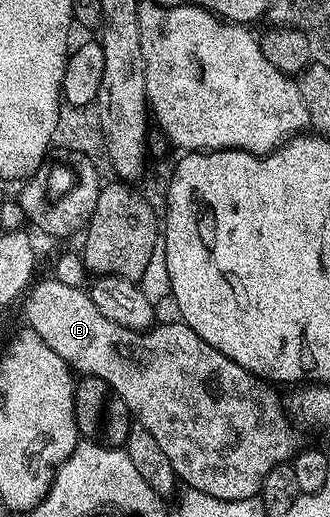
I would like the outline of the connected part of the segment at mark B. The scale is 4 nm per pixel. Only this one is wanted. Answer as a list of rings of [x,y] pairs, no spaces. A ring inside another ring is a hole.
[[[36,280],[22,302],[26,324],[37,333],[71,367],[83,377],[100,377],[127,404],[134,420],[144,425],[157,439],[161,451],[173,463],[173,471],[194,492],[222,501],[249,501],[260,496],[262,481],[279,464],[288,464],[301,448],[296,426],[272,386],[255,377],[245,367],[233,363],[221,351],[209,347],[197,331],[187,325],[156,324],[140,331],[121,327],[97,311],[86,288],[66,286],[54,280]]]

